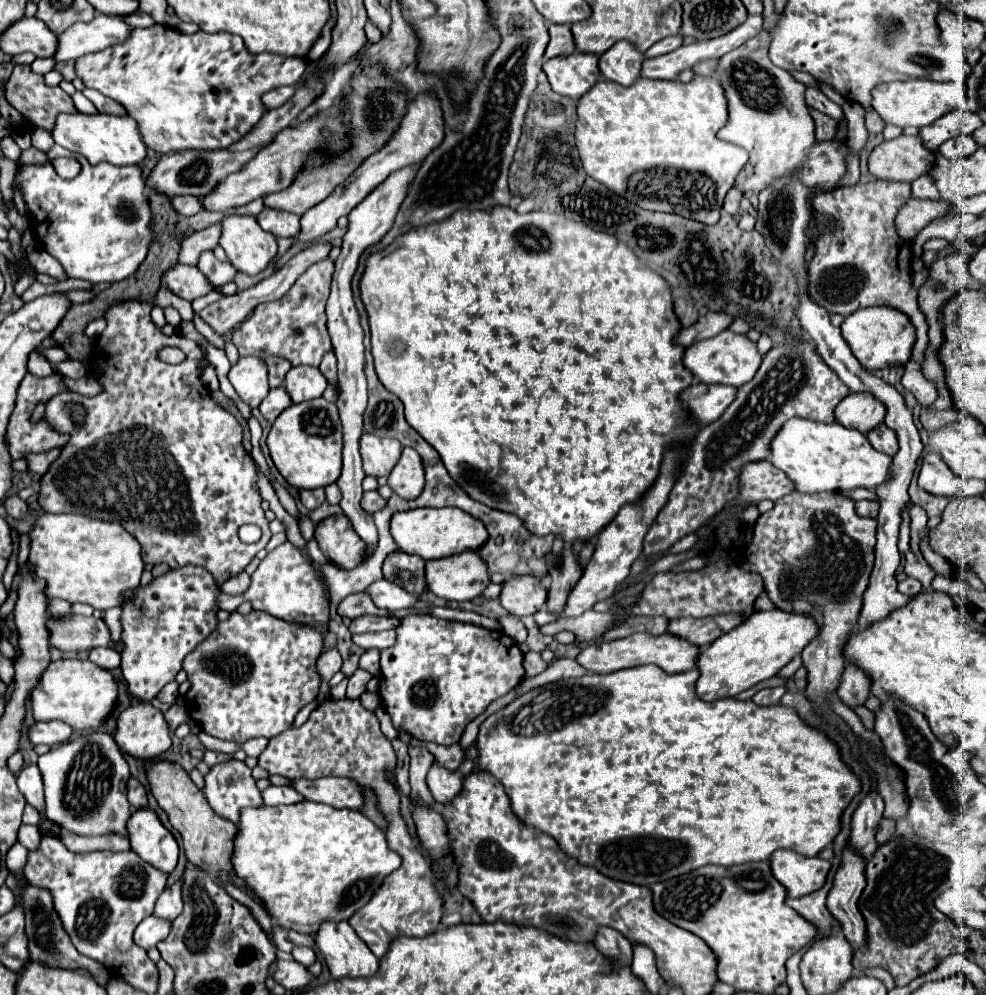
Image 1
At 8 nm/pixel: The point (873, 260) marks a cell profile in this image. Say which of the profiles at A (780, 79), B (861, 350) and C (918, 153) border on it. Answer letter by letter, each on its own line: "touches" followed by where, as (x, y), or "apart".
A: touches (826, 191)
B: touches (894, 309)
C: touches (893, 180)

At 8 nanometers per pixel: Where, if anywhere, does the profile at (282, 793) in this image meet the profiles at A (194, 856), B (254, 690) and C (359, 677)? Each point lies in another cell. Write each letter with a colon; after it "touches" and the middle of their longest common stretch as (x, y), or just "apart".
A: apart
B: apart
C: apart

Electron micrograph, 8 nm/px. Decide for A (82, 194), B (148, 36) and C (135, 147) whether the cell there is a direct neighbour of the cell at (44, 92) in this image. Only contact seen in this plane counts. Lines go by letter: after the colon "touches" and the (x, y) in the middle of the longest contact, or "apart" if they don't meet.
A: apart
B: apart
C: touches (60, 114)

